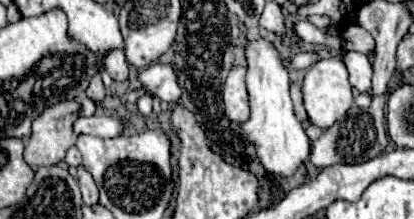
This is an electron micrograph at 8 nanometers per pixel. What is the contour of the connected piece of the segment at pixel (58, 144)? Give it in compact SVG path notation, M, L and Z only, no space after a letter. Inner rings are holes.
M63 101L63 103L57 103L49 109L45 109L43 115L33 121L33 135L25 143L25 153L23 153L25 161L33 169L41 167L41 165L55 165L55 163L65 159L67 149L71 145L75 145L75 139L77 139L77 135L71 129L73 121L77 119L77 113L79 113L79 103L77 101Z

